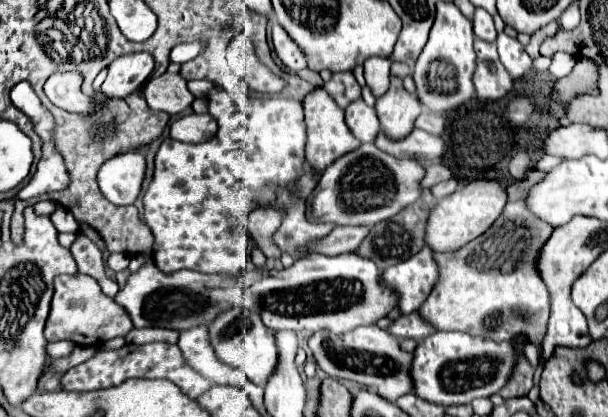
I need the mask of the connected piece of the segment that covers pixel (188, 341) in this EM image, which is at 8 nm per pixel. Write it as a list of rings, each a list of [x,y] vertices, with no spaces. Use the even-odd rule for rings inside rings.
[[[205,325],[183,331],[177,345],[181,347],[185,361],[215,385],[243,385],[247,381],[241,369],[229,367],[215,357]]]

